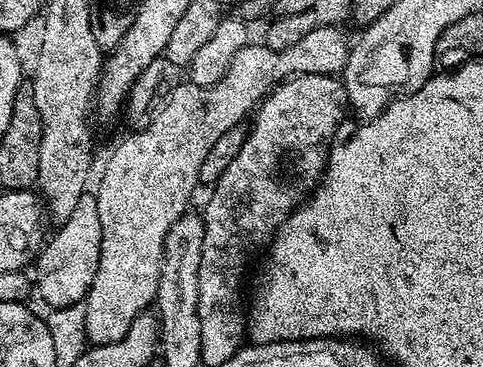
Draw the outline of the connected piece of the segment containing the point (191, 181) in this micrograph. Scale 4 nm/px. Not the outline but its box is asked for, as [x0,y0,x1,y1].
[84,25,350,345]

